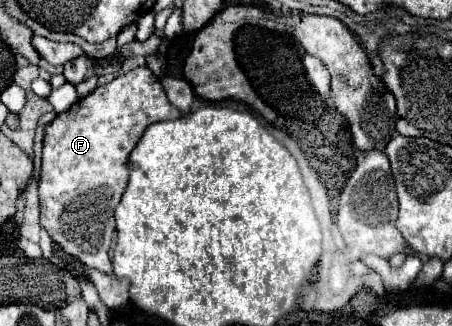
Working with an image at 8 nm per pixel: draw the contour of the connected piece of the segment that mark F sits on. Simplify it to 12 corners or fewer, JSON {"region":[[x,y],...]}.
{"region":[[138,66],[44,128],[40,226],[112,274],[126,158],[176,120]]}

